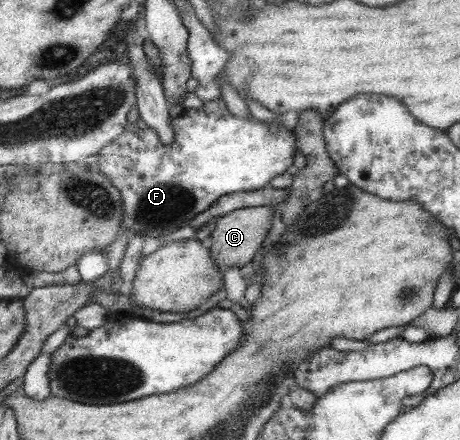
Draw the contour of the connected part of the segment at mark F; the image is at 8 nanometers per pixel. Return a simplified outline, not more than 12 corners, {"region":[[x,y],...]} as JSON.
{"region":[[219,97],[125,130],[97,170],[123,228],[165,239],[292,168],[295,132]]}

